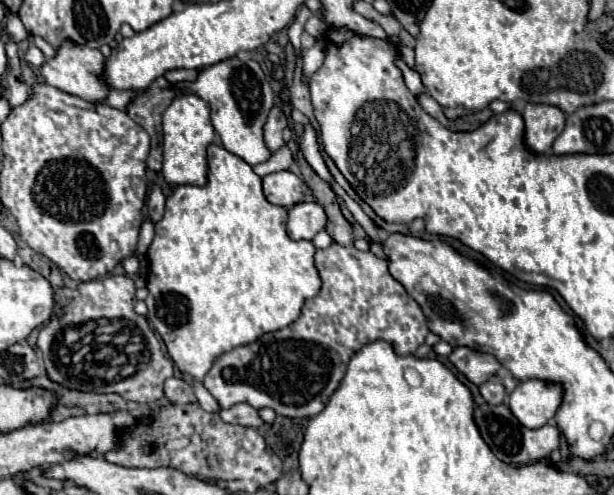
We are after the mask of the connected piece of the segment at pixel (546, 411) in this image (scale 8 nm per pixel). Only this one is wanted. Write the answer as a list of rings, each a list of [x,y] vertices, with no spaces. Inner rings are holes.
[[[543,380],[519,382],[509,394],[509,410],[525,428],[545,426],[561,406],[561,388]]]

